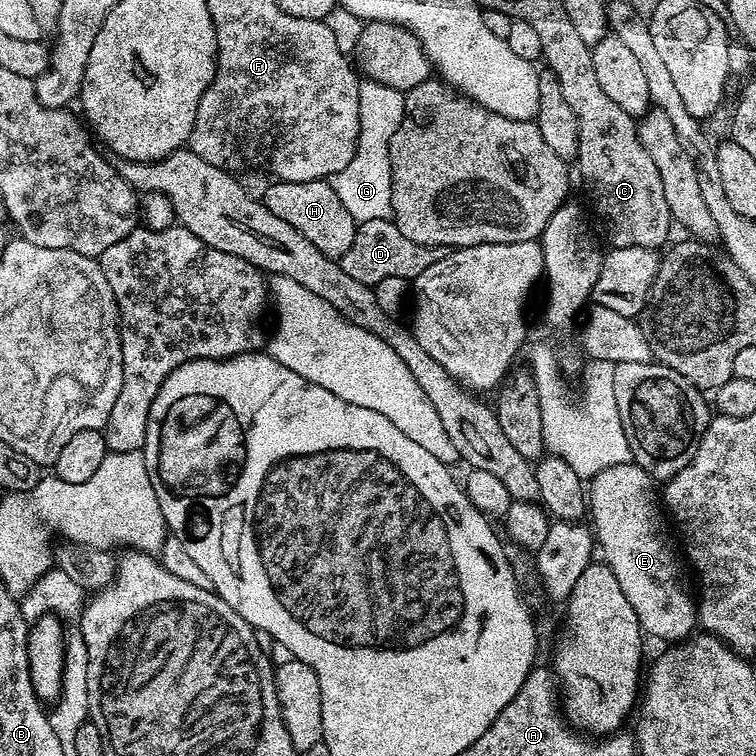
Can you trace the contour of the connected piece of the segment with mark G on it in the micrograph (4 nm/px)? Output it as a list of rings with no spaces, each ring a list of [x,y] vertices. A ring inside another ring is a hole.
[[[365,79],[360,86],[360,133],[350,166],[331,181],[332,188],[342,198],[342,206],[350,210],[357,222],[392,219],[392,163],[390,138],[404,117],[404,93],[390,86]]]

